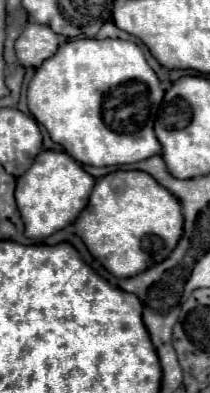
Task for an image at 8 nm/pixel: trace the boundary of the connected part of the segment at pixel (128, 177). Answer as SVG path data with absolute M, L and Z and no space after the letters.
M117 170L97 180L89 204L75 220L75 234L113 276L129 278L165 260L183 232L179 200L141 170Z

